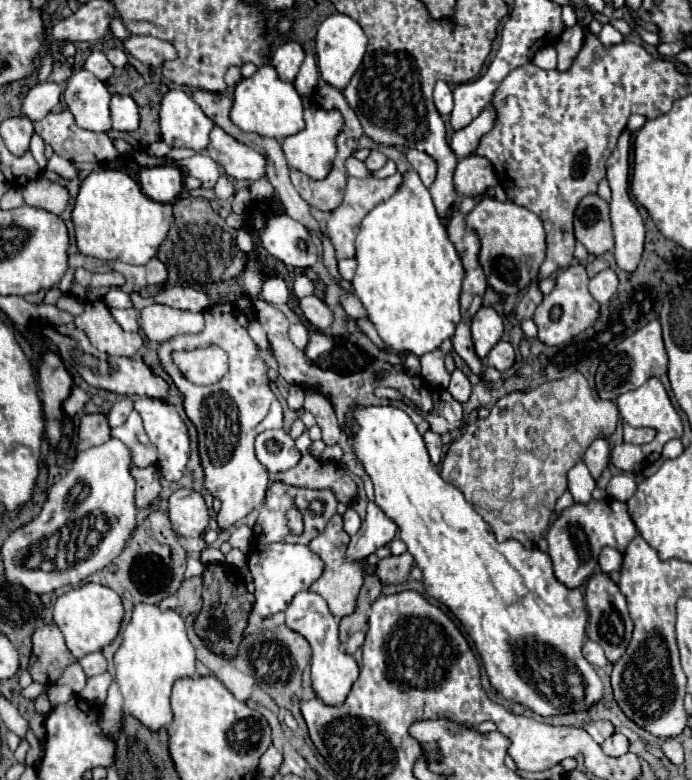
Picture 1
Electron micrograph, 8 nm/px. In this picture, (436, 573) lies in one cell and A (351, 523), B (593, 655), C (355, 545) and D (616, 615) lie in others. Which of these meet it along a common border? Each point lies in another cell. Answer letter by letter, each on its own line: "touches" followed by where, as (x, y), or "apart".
A: apart
B: touches (584, 655)
C: touches (387, 515)
D: touches (587, 615)

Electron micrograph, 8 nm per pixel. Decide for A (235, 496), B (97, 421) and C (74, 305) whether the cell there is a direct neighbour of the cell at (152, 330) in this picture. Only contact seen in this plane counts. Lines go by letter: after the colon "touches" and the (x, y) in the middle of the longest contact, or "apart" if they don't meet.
A: touches (187, 333)
B: apart
C: apart

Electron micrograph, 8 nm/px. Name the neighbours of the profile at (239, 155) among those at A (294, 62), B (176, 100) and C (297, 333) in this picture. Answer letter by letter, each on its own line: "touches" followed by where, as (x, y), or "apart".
A: apart
B: touches (208, 138)
C: apart

